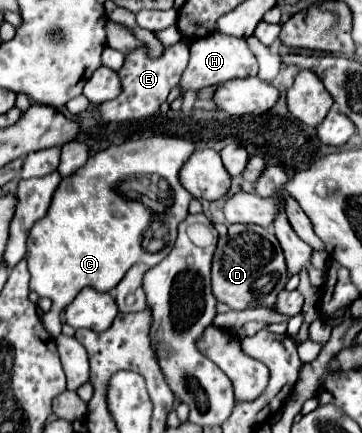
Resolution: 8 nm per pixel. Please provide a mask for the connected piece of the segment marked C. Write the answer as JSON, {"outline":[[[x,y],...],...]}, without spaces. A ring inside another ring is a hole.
{"outline":[[[149,136],[139,140],[127,140],[119,146],[109,146],[93,154],[93,158],[89,156],[83,168],[61,180],[47,214],[33,224],[27,236],[25,254],[31,272],[31,290],[39,296],[47,296],[53,300],[51,310],[42,318],[43,326],[51,338],[55,339],[61,333],[60,313],[65,306],[71,304],[79,290],[91,286],[99,292],[109,292],[121,282],[121,278],[133,264],[143,262],[153,268],[157,262],[161,262],[161,258],[165,258],[165,254],[169,254],[177,238],[177,226],[181,220],[187,218],[187,206],[193,198],[181,186],[179,170],[195,150],[197,144],[193,140],[177,136]],[[159,180],[165,180],[169,184],[173,196],[155,196]]]}

